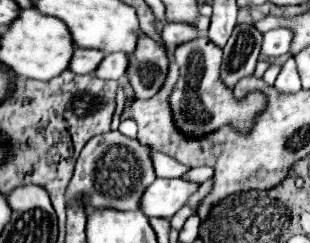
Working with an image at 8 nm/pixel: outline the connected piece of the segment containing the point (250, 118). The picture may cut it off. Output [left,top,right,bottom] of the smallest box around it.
[168,38,268,138]

